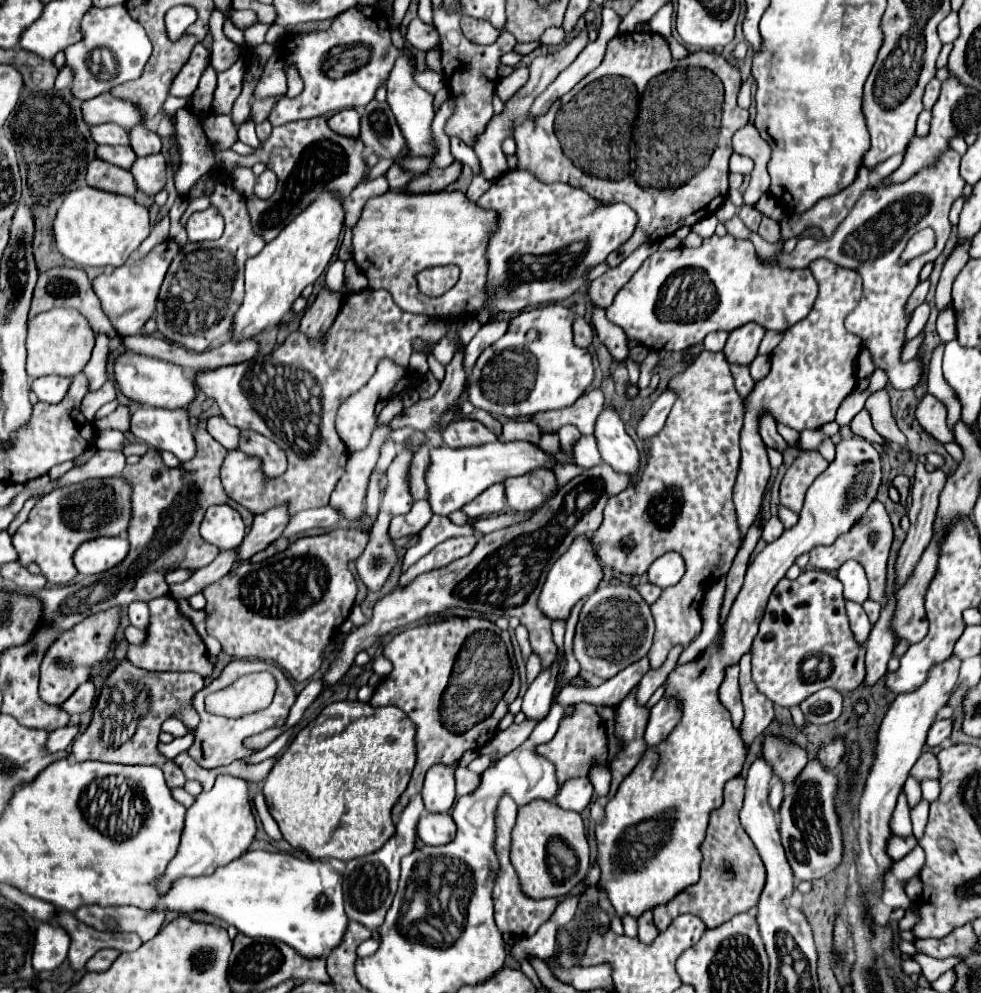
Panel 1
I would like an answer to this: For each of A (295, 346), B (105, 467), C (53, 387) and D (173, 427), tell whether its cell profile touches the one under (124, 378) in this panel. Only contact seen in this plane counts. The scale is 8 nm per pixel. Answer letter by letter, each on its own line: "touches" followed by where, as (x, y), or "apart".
A: touches (194, 382)
B: apart
C: apart
D: touches (160, 407)

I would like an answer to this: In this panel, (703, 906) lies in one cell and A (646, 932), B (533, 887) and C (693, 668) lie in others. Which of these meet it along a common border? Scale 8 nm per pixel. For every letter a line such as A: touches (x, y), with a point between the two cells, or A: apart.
A: touches (653, 921)
B: apart
C: touches (699, 845)

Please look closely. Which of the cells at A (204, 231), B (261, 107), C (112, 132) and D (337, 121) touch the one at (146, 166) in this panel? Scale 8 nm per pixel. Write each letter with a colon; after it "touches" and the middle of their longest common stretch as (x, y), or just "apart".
A: apart
B: apart
C: apart
D: apart

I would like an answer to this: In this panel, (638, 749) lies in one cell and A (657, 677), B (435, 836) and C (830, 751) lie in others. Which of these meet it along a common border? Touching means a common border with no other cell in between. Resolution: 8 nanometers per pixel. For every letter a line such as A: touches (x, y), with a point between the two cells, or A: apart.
A: touches (637, 698)
B: apart
C: apart

